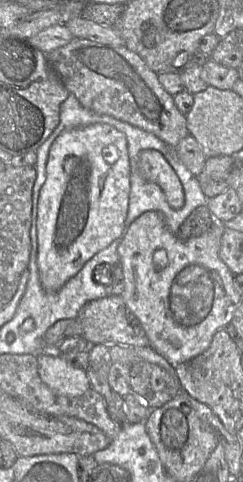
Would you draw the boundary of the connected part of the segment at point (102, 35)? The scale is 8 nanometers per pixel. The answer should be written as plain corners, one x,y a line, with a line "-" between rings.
78,16
65,26
78,39
87,39
106,45
125,46
125,42
114,26
104,26

